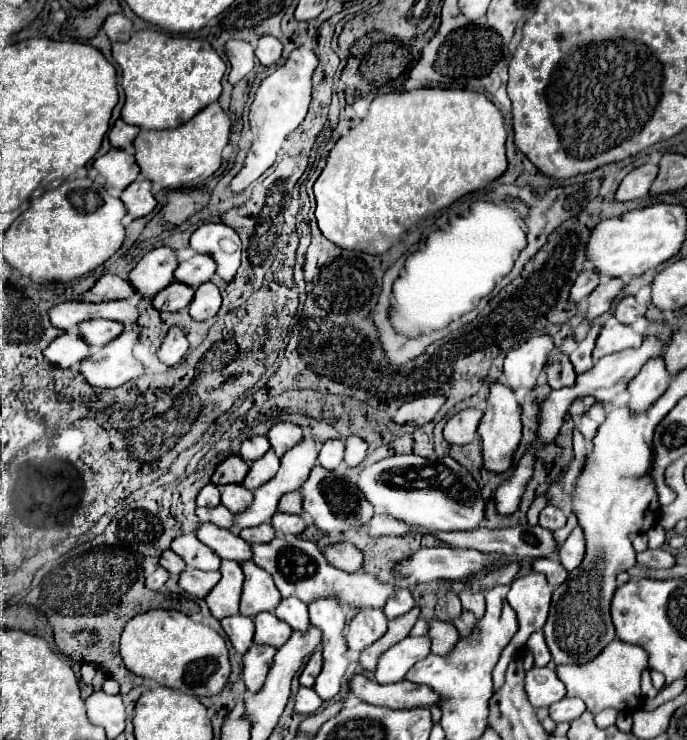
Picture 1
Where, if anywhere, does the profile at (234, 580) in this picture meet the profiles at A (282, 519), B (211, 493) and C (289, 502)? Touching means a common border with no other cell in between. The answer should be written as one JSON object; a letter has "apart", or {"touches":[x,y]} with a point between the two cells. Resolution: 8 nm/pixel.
{"A":"apart","B":"apart","C":"apart"}

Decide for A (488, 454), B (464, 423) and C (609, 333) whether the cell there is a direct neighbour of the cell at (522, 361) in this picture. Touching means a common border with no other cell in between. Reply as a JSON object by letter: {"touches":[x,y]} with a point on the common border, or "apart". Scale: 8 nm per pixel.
{"A":{"touches":[508,385]},"B":"apart","C":"apart"}

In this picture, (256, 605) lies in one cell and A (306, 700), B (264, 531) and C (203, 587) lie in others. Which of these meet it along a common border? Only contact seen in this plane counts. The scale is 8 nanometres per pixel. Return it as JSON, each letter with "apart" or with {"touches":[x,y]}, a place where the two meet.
{"A":"apart","B":"apart","C":"apart"}

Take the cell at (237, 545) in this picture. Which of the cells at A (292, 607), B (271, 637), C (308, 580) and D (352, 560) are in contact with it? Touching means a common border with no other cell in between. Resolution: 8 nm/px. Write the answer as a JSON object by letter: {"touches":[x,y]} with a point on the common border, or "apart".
{"A":"apart","B":"apart","C":{"touches":[252,552]},"D":"apart"}

